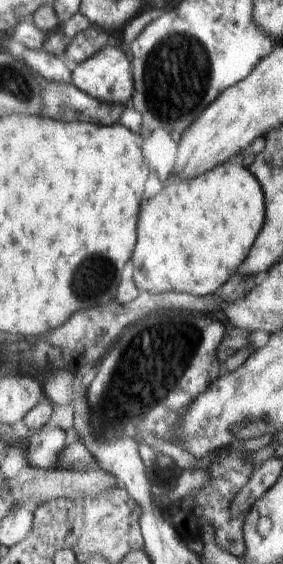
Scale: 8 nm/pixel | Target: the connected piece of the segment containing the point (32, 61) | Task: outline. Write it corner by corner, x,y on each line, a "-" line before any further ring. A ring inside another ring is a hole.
28,49
22,52
22,62
49,82
70,83
71,72
58,57
45,52
43,49

